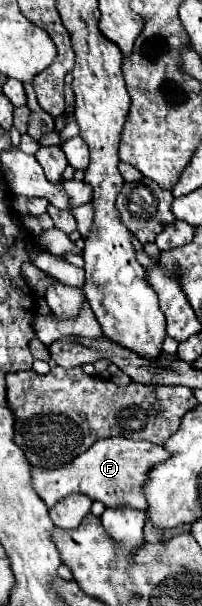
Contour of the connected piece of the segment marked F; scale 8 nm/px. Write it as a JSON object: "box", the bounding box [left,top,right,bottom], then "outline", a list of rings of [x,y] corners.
{"box":[33,438,169,510],"outline":[[[105,438],[97,440],[87,452],[77,456],[71,464],[61,468],[33,468],[33,488],[41,496],[41,500],[51,508],[55,502],[65,498],[67,494],[81,492],[91,500],[101,500],[105,506],[119,508],[131,506],[135,510],[147,510],[147,500],[143,496],[143,484],[151,468],[169,458],[163,446],[153,442],[129,440],[129,438]]]}

